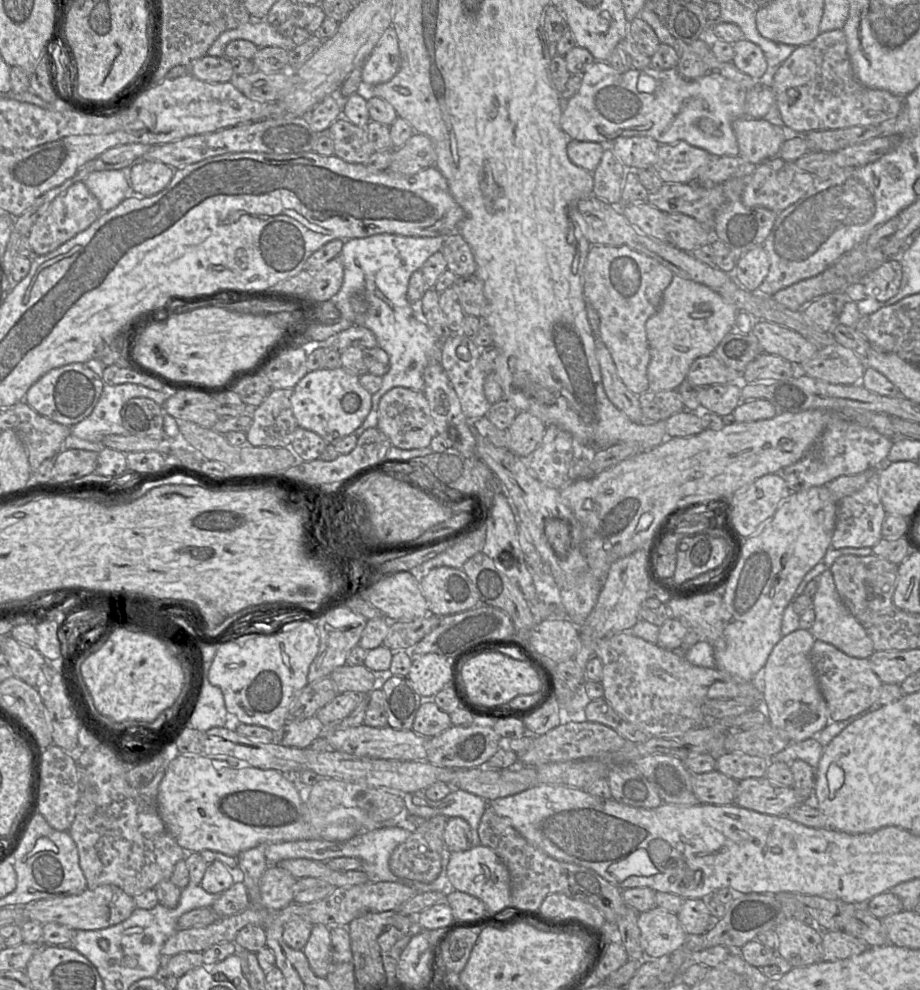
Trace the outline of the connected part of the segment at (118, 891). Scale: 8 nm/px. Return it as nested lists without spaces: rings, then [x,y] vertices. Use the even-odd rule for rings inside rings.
[[[107,884],[96,888],[87,888],[79,895],[57,898],[45,898],[30,902],[24,906],[24,920],[40,923],[58,923],[73,930],[98,930],[119,924],[129,918],[136,908],[135,900],[121,888]]]

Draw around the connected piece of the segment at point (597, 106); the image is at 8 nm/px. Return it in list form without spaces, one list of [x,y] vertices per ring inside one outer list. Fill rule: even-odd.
[[[595,61],[582,75],[581,86],[577,93],[568,100],[567,106],[561,115],[561,127],[570,139],[577,141],[602,143],[611,142],[618,137],[648,136],[655,139],[660,144],[672,144],[685,141],[690,145],[706,150],[712,156],[736,156],[739,154],[739,147],[732,123],[737,118],[746,117],[744,112],[746,91],[747,90],[741,88],[734,81],[717,73],[706,73],[704,76],[697,79],[688,80],[681,76],[677,68],[656,70],[649,66],[645,69],[632,68],[627,71],[618,71],[606,61]]]

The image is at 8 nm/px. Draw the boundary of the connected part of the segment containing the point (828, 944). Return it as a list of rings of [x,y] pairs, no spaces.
[[[843,931],[822,932],[822,960],[838,961],[859,955],[869,946]]]

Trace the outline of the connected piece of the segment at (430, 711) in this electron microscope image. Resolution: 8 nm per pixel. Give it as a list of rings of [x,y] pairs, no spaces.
[[[432,701],[420,705],[411,730],[426,738],[432,738],[451,726],[450,714],[442,711]]]

